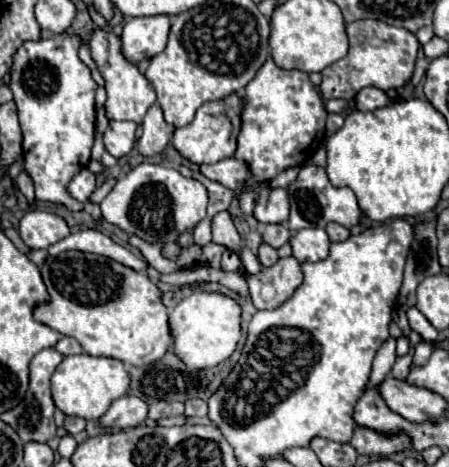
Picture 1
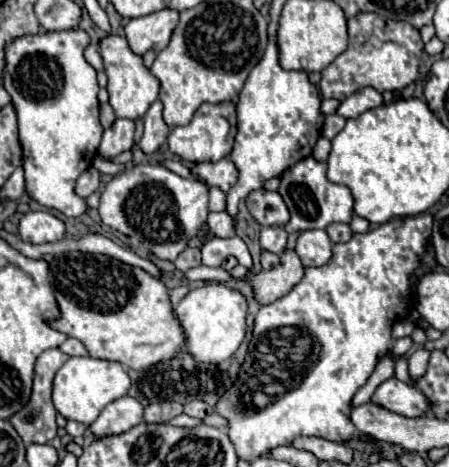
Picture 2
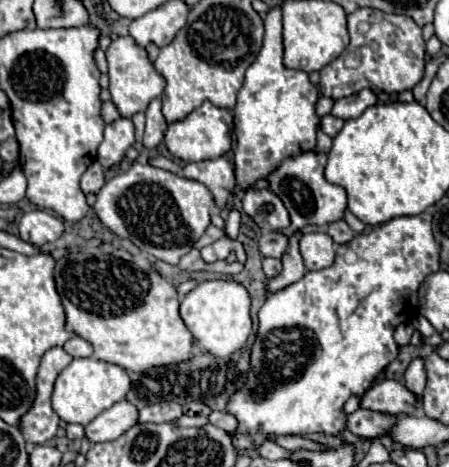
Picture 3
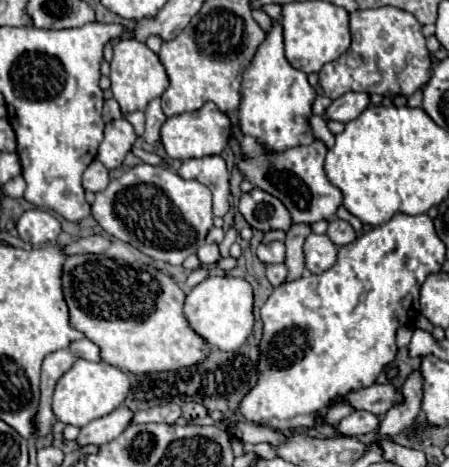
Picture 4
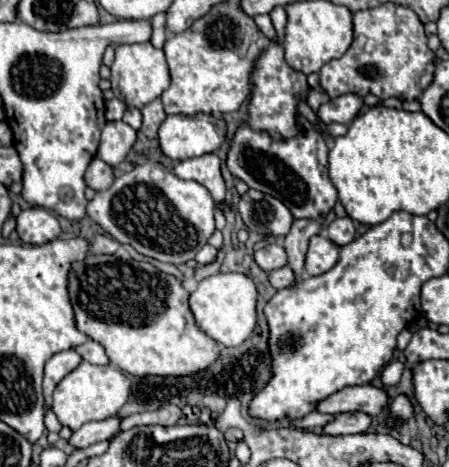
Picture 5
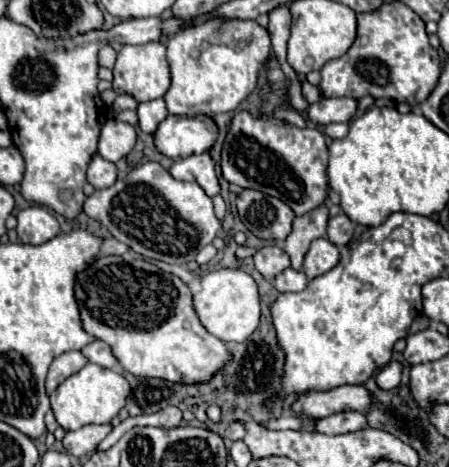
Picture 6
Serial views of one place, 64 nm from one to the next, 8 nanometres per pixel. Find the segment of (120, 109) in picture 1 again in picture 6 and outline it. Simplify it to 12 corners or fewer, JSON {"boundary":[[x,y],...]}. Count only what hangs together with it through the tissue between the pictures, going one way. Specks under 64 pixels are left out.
{"boundary":[[122,46],[114,92],[150,102],[170,88],[166,46]]}

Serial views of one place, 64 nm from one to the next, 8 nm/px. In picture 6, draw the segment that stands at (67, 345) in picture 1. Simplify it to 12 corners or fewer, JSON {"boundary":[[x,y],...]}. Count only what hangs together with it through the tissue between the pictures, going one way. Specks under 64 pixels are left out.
{"boundary":[[100,340],[84,346],[82,352],[90,362],[114,368],[116,358],[108,344]]}

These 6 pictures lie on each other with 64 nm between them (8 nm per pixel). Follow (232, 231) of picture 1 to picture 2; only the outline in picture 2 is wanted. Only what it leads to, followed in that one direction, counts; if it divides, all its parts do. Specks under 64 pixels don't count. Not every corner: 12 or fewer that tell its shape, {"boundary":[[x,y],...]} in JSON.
{"boundary":[[226,210],[210,214],[208,226],[216,238],[236,236]]}

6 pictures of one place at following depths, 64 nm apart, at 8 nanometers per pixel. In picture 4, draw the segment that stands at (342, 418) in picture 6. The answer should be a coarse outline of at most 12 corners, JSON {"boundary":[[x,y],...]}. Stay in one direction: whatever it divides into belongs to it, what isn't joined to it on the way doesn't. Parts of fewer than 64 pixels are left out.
{"boundary":[[356,410],[336,428],[346,436],[362,436],[380,426],[372,412]]}

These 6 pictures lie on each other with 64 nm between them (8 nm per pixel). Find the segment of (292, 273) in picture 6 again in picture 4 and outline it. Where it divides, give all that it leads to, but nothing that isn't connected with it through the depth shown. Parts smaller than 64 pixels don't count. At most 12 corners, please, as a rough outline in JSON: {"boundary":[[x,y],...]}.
{"boundary":[[266,264],[266,278],[272,286],[286,280],[284,264]]}

